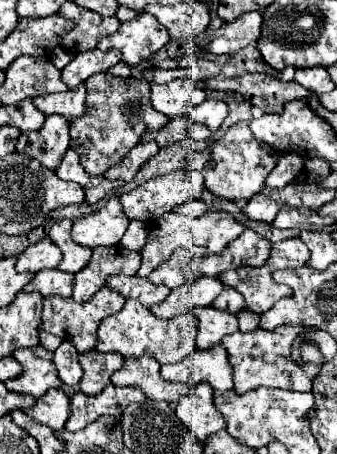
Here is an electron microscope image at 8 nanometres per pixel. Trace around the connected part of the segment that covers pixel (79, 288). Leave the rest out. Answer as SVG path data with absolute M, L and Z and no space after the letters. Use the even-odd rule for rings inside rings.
M122 245L100 247L92 251L90 265L74 275L74 301L88 301L98 289L106 285L110 275L136 275L140 267L140 255L126 251Z

